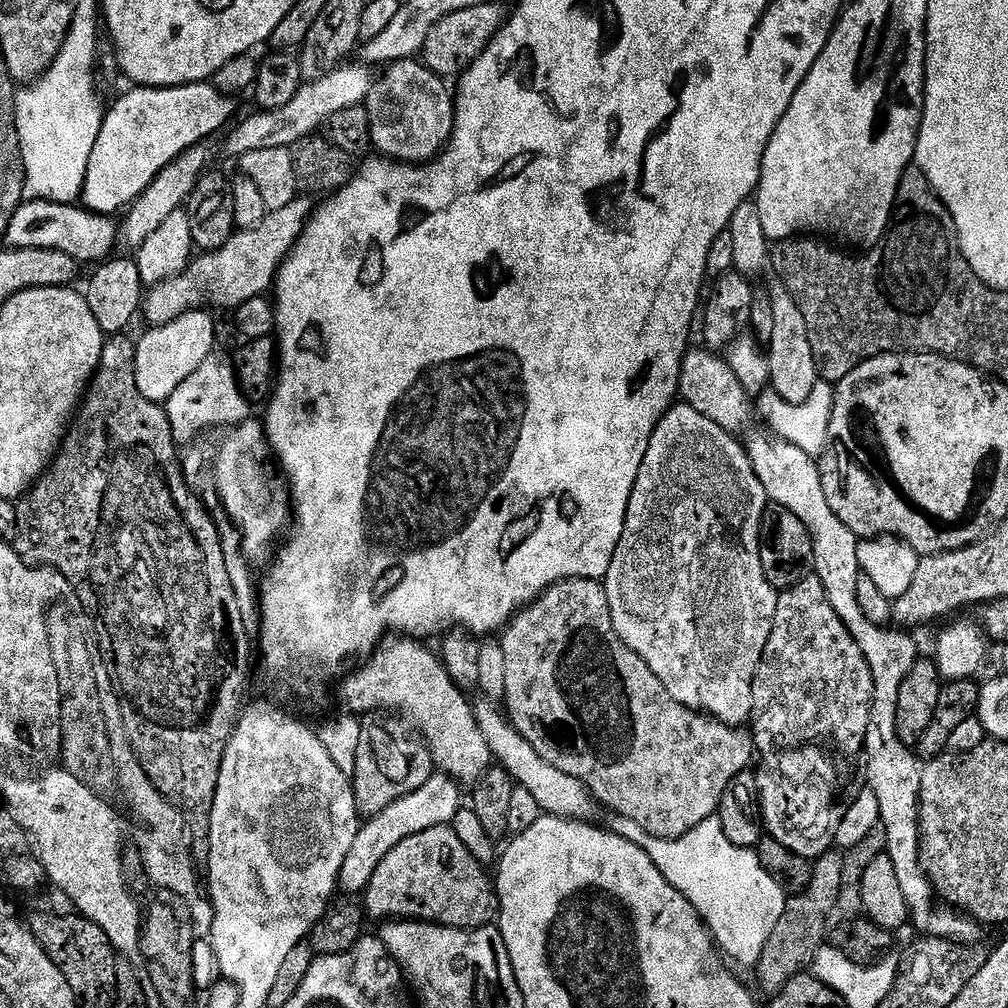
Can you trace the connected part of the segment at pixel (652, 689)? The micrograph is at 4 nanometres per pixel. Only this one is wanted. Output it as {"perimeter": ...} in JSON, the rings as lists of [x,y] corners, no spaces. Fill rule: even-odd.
{"perimeter":[[[561,580],[559,584],[552,585],[508,621],[499,643],[506,654],[506,694],[502,700],[503,703],[508,703],[506,715],[512,721],[512,725],[520,731],[522,738],[526,738],[526,742],[530,742],[530,746],[534,746],[536,753],[546,762],[550,762],[550,766],[558,766],[562,774],[568,774],[570,778],[576,778],[578,782],[585,784],[593,797],[603,807],[605,804],[612,814],[625,816],[628,820],[638,822],[638,826],[642,826],[642,830],[646,830],[652,836],[663,840],[677,840],[702,822],[713,819],[719,813],[720,803],[726,790],[752,760],[754,741],[751,731],[724,724],[721,720],[679,704],[677,700],[672,699],[664,683],[648,669],[646,662],[642,662],[638,654],[631,652],[622,643],[612,625],[610,598],[601,581]]]}

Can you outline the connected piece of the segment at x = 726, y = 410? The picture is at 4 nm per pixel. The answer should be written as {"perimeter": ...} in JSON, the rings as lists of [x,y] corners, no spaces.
{"perimeter":[[[690,350],[684,356],[684,365],[680,375],[680,391],[683,403],[694,406],[698,414],[706,414],[710,422],[718,422],[726,431],[736,434],[739,428],[749,427],[748,419],[752,416],[753,397],[738,382],[734,370],[728,364],[727,359],[720,360],[715,351],[712,350]]]}

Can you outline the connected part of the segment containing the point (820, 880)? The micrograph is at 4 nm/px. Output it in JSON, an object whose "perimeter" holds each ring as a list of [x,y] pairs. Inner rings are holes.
{"perimeter":[[[825,854],[815,861],[812,873],[812,884],[806,889],[806,895],[800,894],[797,900],[792,900],[783,905],[780,921],[776,929],[766,942],[760,961],[754,966],[754,972],[760,979],[760,988],[768,994],[777,994],[791,982],[794,977],[801,975],[811,965],[816,952],[825,943],[824,940],[824,915],[833,907],[834,901],[840,895],[840,878],[842,864],[839,859],[831,860],[831,855]]]}

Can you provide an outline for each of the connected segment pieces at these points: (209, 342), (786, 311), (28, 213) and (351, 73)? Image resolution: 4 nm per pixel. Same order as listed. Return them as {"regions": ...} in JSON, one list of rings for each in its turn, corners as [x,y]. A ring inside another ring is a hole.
{"regions":[[[[193,310],[183,312],[178,318],[174,318],[174,322],[166,322],[149,327],[148,333],[144,337],[136,340],[136,381],[138,382],[138,390],[142,390],[142,394],[146,398],[150,398],[156,404],[163,405],[168,401],[170,396],[174,394],[178,386],[182,382],[198,370],[208,355],[217,351],[216,344],[216,324],[212,321],[212,316],[205,310]]],[[[782,286],[773,287],[771,295],[774,306],[774,334],[766,352],[770,388],[787,404],[804,404],[811,400],[812,391],[818,383],[814,350],[810,346],[810,334],[806,330],[806,318],[802,318],[794,298]]],[[[212,82],[199,84],[183,84],[177,88],[142,88],[139,86],[131,89],[125,96],[116,100],[116,105],[107,109],[102,130],[98,134],[98,142],[94,142],[94,150],[90,154],[90,166],[86,170],[86,182],[82,193],[82,204],[85,204],[92,212],[84,208],[76,208],[75,203],[59,204],[53,200],[25,199],[18,206],[14,218],[10,218],[6,244],[8,248],[41,248],[42,250],[62,250],[62,254],[70,254],[81,262],[107,259],[113,255],[118,244],[118,224],[108,215],[111,212],[123,213],[125,209],[152,185],[154,178],[168,164],[173,164],[177,158],[175,151],[168,149],[168,136],[196,136],[192,138],[208,138],[219,128],[224,127],[228,119],[236,112],[236,104],[231,95],[220,91]]],[[[359,63],[351,64],[336,68],[332,72],[325,72],[317,80],[304,82],[294,98],[281,109],[254,111],[253,116],[246,117],[229,134],[229,150],[236,158],[242,158],[254,150],[291,149],[301,140],[307,140],[309,136],[319,133],[328,120],[334,118],[334,114],[338,114],[338,110],[346,110],[355,104],[363,105],[371,92],[374,76],[368,73],[371,71],[367,67]]]]}

